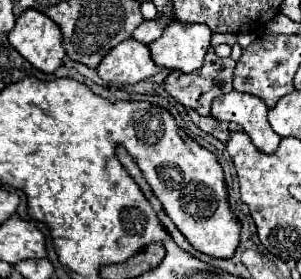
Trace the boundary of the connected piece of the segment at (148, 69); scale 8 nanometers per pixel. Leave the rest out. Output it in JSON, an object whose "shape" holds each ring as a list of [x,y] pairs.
{"shape":[[[126,39],[100,61],[96,71],[106,83],[130,85],[156,75],[160,67],[152,61],[148,45],[136,39]]]}

